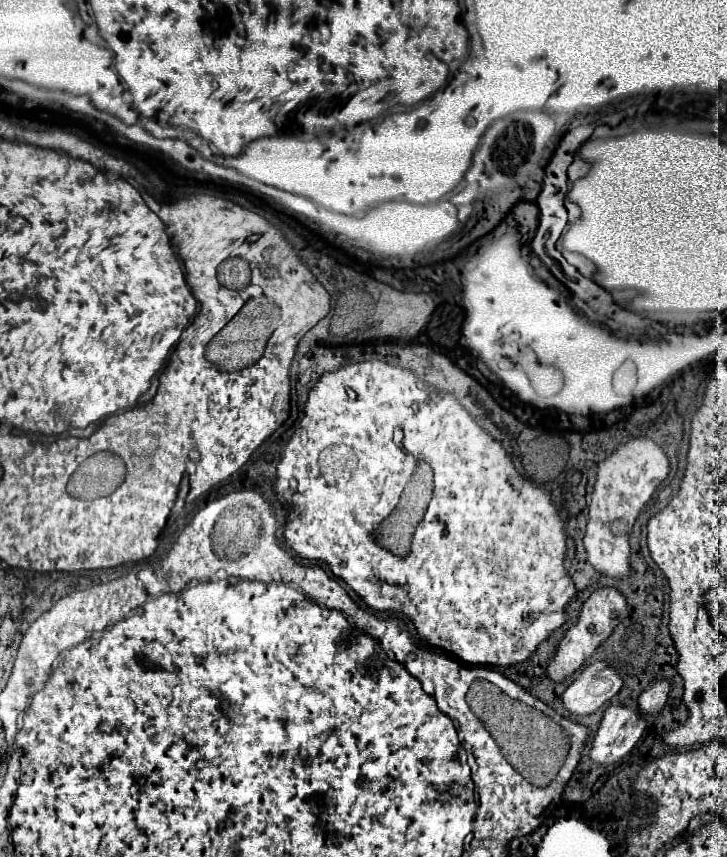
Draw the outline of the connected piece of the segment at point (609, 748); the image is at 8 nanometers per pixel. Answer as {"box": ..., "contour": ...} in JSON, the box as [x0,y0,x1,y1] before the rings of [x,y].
{"box":[590,706,646,766],"contour":[[[608,706],[590,746],[594,766],[608,766],[624,758],[644,734],[646,722],[640,712],[624,706]]]}

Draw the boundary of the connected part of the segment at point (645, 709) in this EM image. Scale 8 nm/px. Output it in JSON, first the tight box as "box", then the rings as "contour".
{"box":[638,682,670,716],"contour":[[[656,682],[652,684],[648,690],[644,690],[638,696],[638,710],[646,716],[656,716],[662,712],[666,700],[668,700],[668,692],[670,692],[670,684],[664,682]]]}

